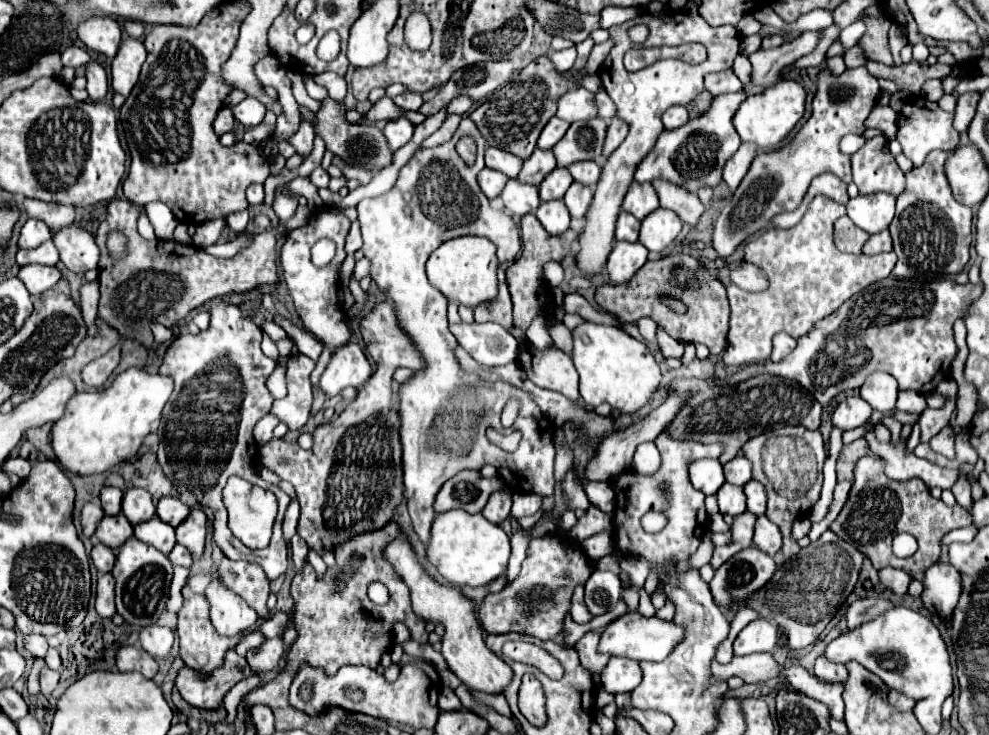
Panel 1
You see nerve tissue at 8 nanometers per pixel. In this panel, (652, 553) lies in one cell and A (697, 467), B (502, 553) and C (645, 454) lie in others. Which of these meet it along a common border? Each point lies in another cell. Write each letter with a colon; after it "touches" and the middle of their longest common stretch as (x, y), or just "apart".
A: touches (688, 473)
B: apart
C: touches (659, 466)

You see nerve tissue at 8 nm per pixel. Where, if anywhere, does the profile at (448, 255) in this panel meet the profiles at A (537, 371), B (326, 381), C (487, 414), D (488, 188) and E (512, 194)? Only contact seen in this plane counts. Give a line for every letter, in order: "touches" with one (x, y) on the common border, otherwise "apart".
A: apart
B: apart
C: touches (446, 241)
D: apart
E: apart

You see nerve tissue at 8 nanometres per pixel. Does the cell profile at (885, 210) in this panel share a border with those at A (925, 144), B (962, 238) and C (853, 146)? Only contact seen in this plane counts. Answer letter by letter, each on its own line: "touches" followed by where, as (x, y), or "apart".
A: apart
B: touches (894, 212)
C: apart

